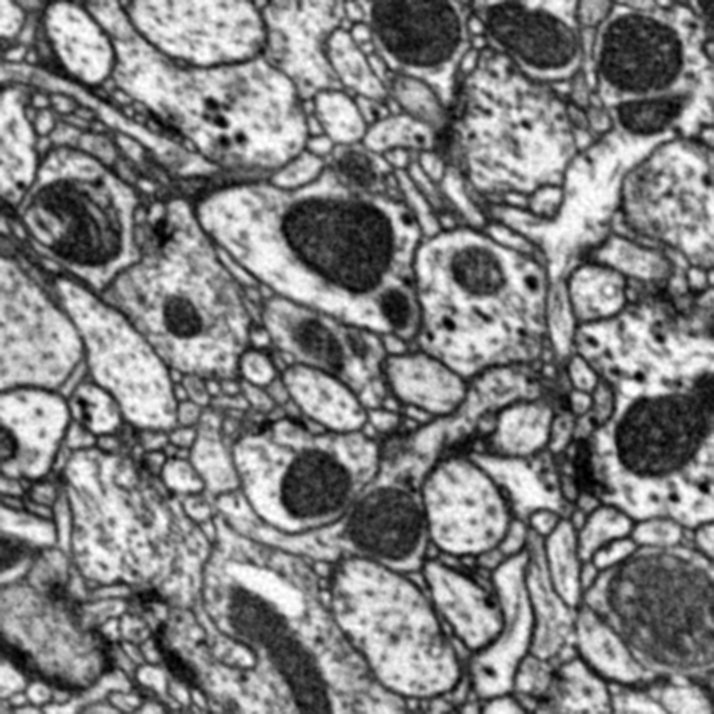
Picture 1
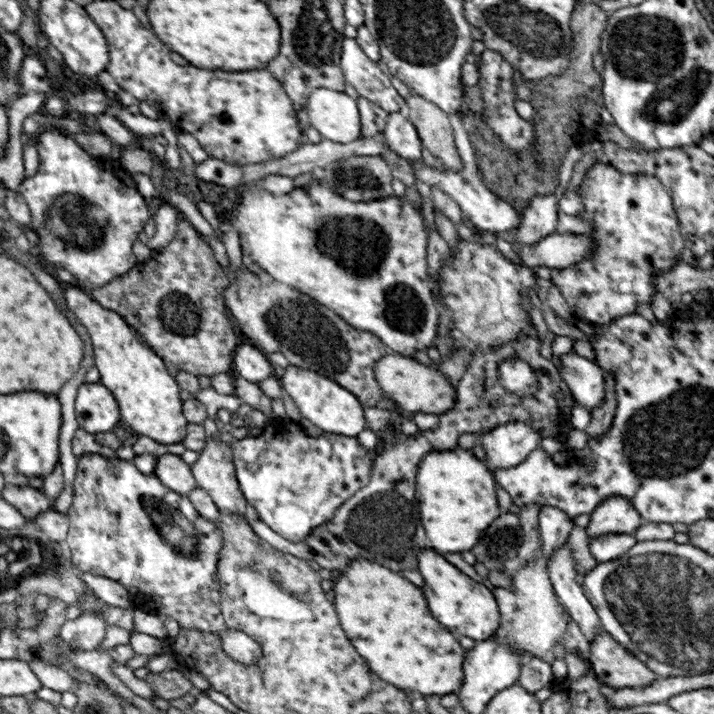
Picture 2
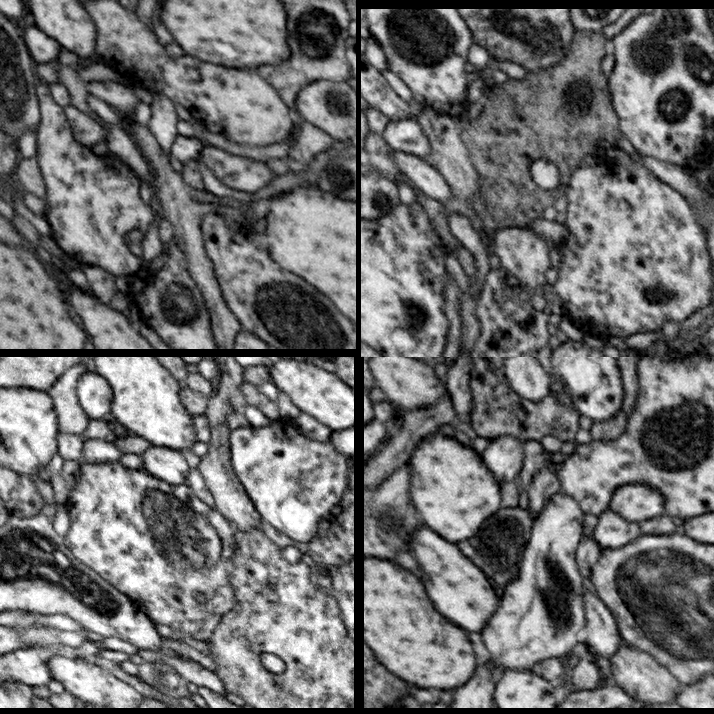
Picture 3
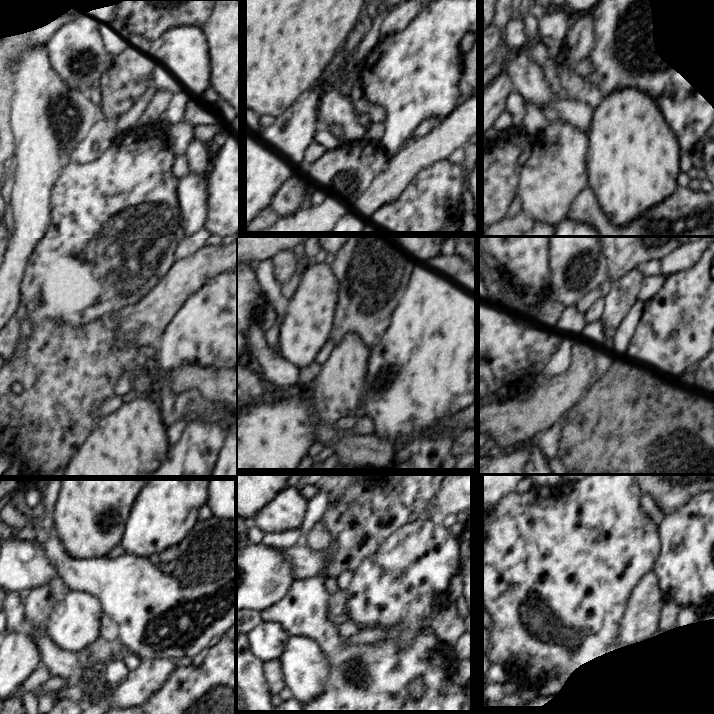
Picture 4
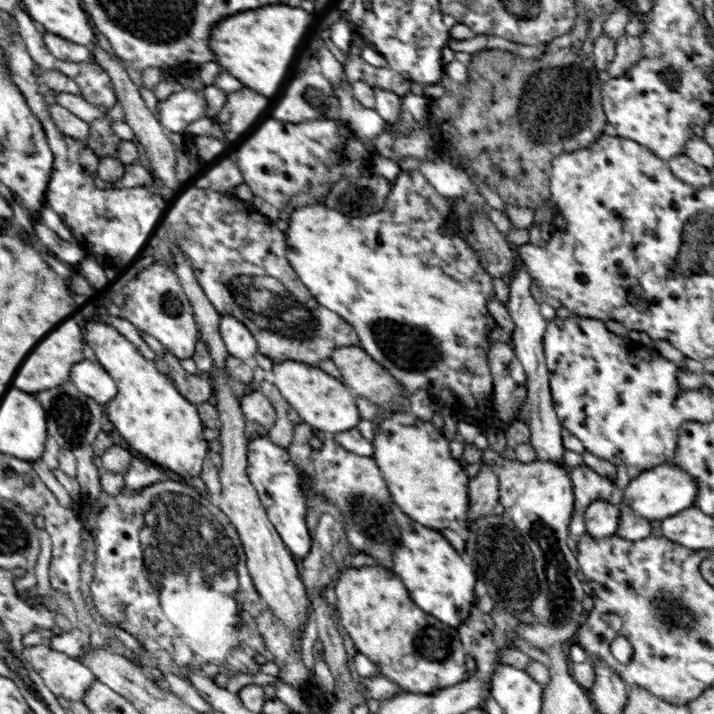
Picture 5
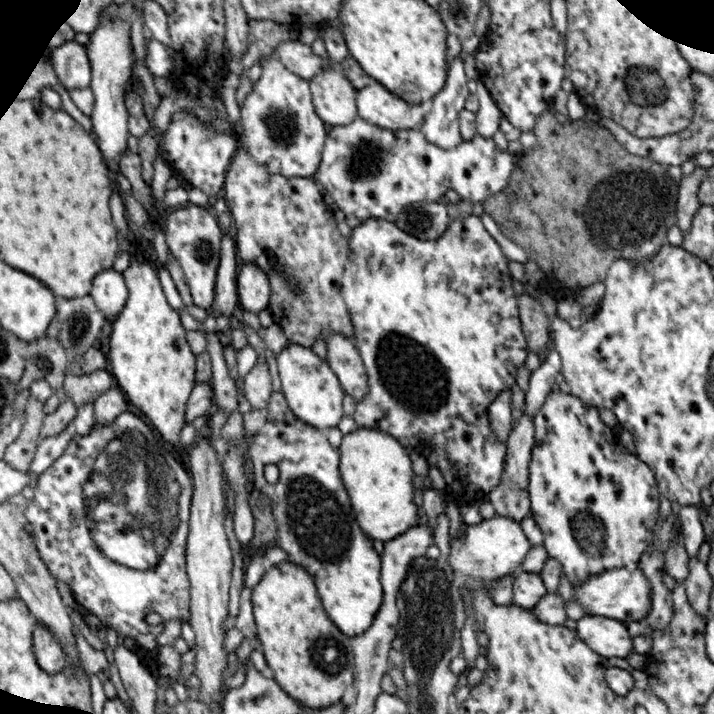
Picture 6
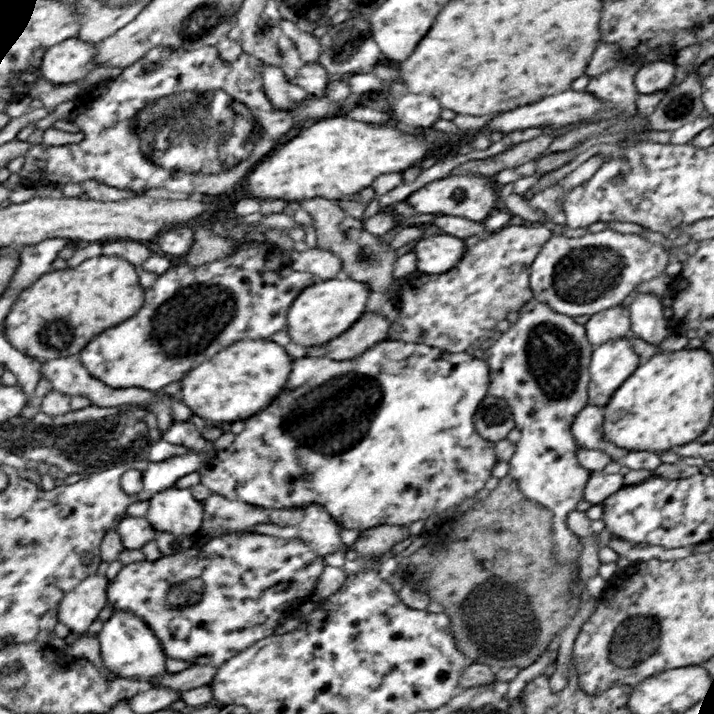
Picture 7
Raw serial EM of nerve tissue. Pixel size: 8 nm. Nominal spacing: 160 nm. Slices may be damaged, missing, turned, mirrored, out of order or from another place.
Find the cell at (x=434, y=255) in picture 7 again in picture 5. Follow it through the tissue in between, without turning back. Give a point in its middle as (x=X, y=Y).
(x=240, y=342)

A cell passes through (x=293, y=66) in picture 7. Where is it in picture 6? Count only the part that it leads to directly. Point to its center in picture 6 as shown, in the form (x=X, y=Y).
(x=86, y=390)

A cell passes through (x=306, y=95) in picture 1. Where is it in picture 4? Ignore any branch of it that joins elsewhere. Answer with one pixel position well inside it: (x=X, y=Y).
(x=685, y=218)

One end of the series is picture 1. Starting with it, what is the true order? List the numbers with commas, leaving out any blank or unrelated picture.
1, 2, 3, 4, 5, 6, 7

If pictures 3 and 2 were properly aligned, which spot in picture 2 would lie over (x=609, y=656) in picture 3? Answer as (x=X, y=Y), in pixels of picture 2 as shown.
(x=603, y=663)

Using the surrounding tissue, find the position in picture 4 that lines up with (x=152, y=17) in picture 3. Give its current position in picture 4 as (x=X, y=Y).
(x=613, y=65)

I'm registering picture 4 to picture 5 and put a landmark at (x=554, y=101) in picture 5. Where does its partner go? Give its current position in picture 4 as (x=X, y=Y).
(x=671, y=455)

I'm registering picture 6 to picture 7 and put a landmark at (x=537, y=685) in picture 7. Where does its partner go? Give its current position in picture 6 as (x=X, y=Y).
(x=689, y=185)

